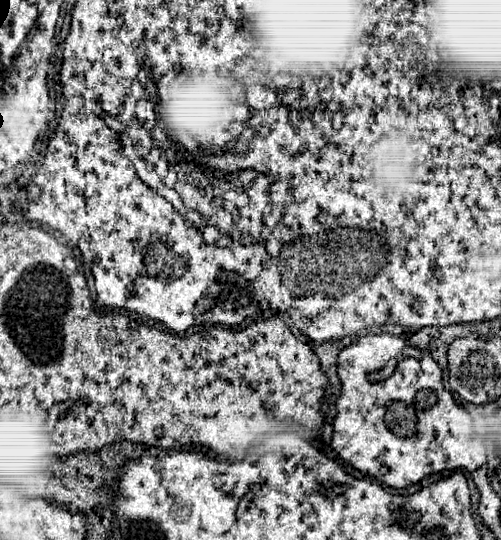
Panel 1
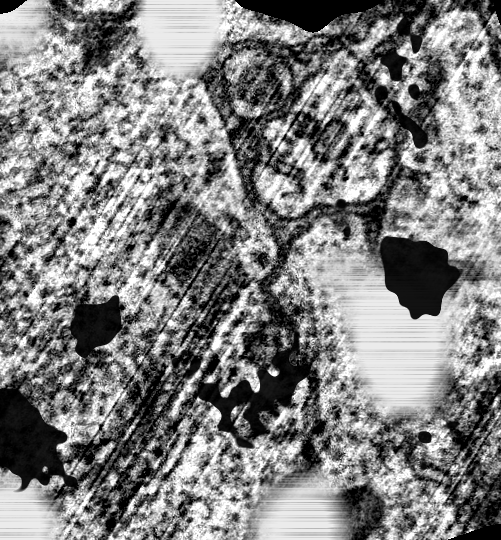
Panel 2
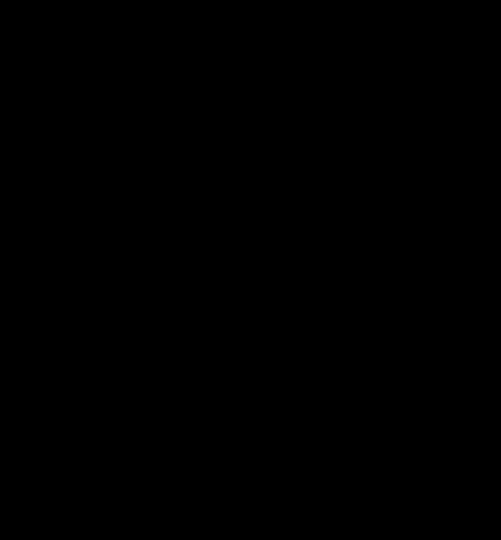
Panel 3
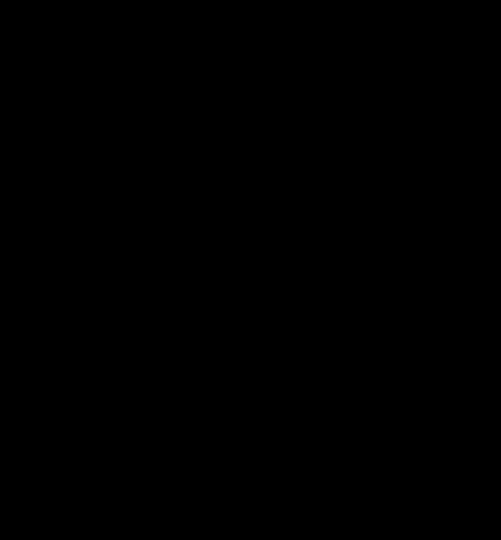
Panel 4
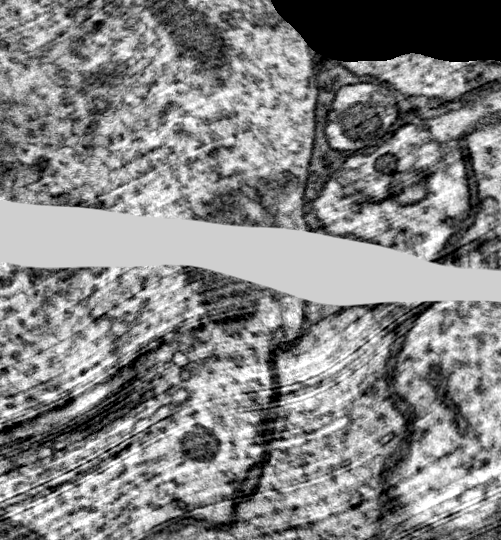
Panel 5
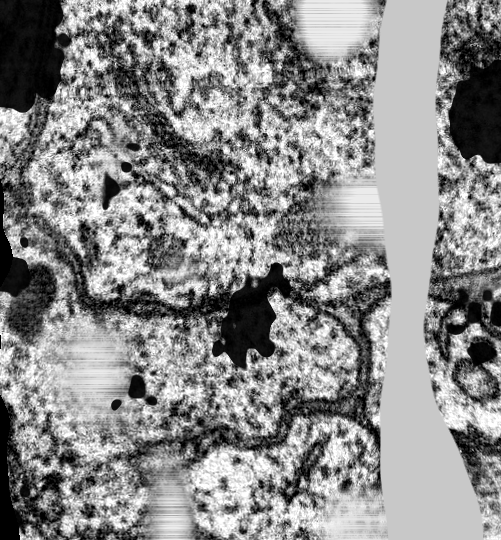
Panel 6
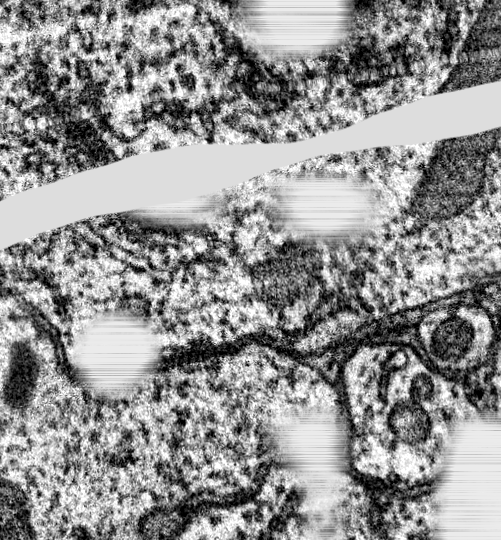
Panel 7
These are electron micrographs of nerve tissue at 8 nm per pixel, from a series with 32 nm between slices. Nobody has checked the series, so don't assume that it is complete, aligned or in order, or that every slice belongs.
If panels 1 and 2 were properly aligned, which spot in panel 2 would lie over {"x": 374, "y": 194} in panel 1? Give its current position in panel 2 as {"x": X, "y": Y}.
{"x": 122, "y": 235}

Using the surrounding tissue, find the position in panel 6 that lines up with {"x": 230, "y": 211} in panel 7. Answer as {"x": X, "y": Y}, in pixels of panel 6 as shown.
{"x": 262, "y": 158}

